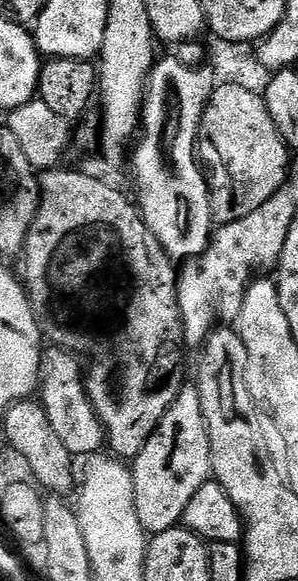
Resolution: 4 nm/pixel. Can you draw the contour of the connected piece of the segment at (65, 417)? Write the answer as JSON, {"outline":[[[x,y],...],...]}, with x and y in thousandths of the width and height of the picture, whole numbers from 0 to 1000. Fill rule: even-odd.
{"outline":[[[171,599],[148,608],[124,685],[144,694],[164,730],[178,730],[178,744],[191,744],[205,764],[232,771],[242,785],[315,785],[349,773],[346,731],[305,701],[285,663],[285,637],[255,611],[208,599]]]}

